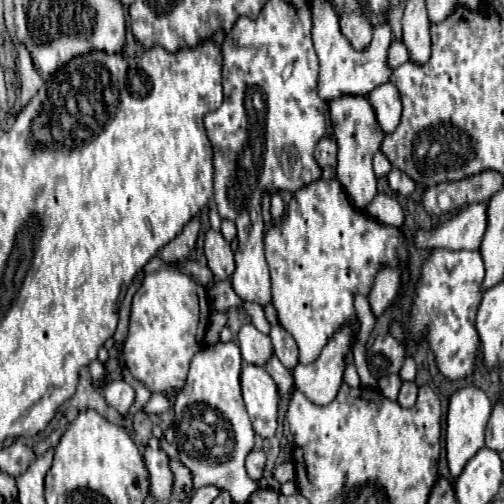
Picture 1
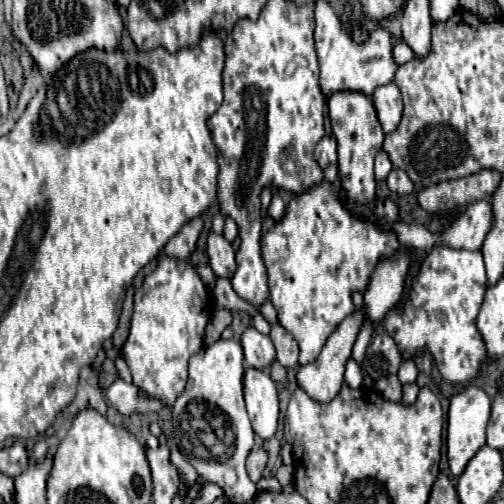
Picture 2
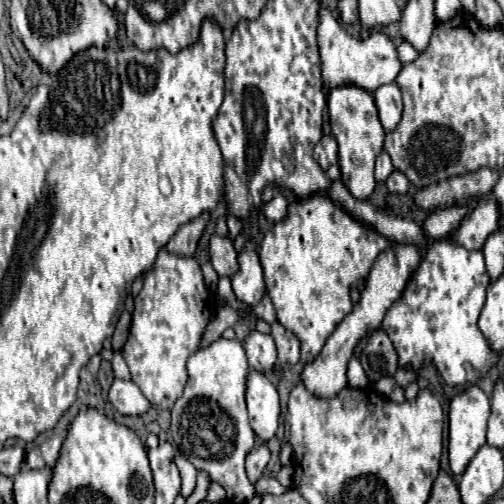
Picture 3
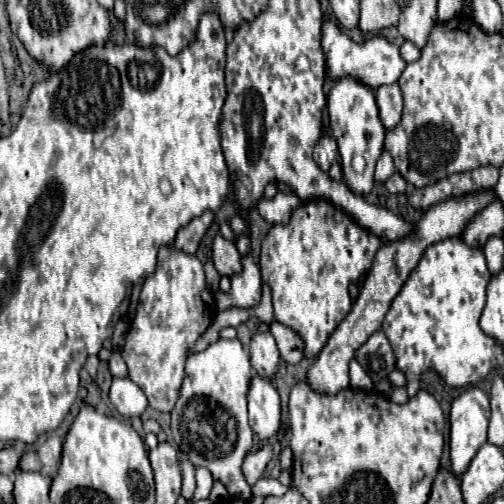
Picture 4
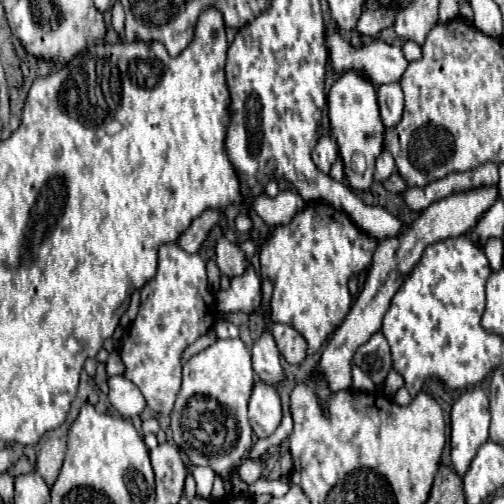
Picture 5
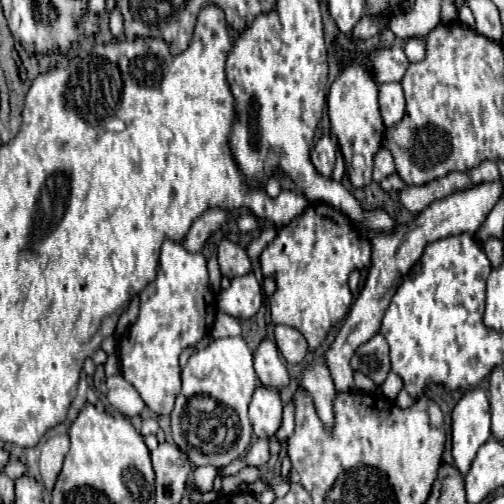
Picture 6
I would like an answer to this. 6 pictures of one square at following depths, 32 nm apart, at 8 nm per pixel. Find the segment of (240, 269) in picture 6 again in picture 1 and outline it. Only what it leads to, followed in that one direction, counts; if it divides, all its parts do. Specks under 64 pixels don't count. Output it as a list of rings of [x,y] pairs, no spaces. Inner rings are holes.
[[[208,230],[204,238],[204,254],[208,260],[208,268],[216,276],[216,280],[228,280],[234,272],[234,252],[230,244],[222,238],[220,232]]]

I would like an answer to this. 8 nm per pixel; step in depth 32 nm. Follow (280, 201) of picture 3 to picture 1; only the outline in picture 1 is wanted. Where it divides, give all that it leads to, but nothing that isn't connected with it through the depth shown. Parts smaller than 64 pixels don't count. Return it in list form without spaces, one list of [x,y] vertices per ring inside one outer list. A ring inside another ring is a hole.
[[[279,193],[272,194],[270,213],[274,220],[280,220],[280,218],[282,218],[282,214],[284,214],[284,201]]]

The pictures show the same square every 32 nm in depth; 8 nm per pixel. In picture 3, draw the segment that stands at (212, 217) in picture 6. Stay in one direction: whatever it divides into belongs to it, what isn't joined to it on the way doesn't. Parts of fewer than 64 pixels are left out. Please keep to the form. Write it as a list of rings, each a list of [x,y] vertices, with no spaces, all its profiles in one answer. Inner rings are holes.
[[[202,214],[196,220],[190,220],[188,224],[184,224],[176,232],[176,236],[172,236],[172,240],[166,244],[168,252],[180,252],[180,256],[192,256],[200,240],[200,234],[204,232],[206,220],[208,220],[208,214]]]

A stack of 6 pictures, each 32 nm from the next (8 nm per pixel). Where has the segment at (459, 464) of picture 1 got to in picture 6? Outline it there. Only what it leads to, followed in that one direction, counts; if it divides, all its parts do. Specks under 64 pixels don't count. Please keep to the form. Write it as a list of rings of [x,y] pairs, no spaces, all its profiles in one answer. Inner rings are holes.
[[[472,388],[452,410],[452,458],[460,474],[470,470],[478,448],[490,440],[490,404],[482,388]]]

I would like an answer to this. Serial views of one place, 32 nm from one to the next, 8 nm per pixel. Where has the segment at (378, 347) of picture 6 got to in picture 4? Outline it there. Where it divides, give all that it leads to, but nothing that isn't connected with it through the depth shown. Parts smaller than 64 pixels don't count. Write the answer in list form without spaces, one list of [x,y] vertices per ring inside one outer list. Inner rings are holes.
[[[382,330],[374,332],[368,338],[368,342],[356,352],[356,360],[366,370],[366,374],[372,378],[374,384],[386,378],[396,368],[394,350]]]

